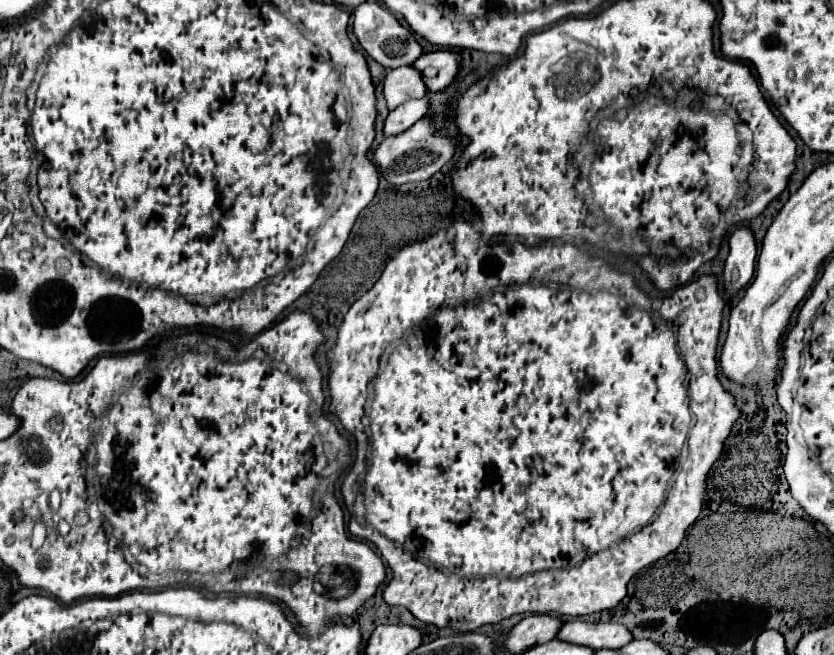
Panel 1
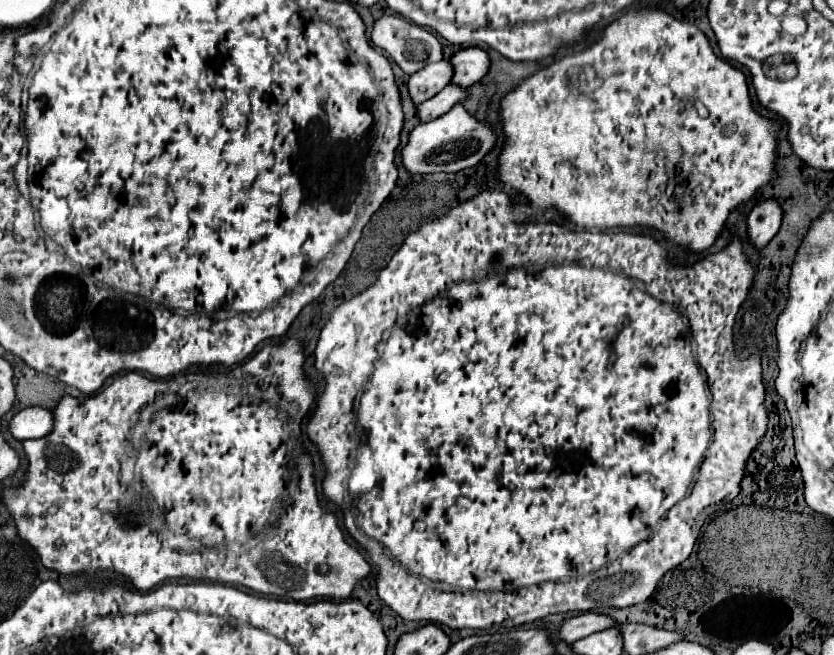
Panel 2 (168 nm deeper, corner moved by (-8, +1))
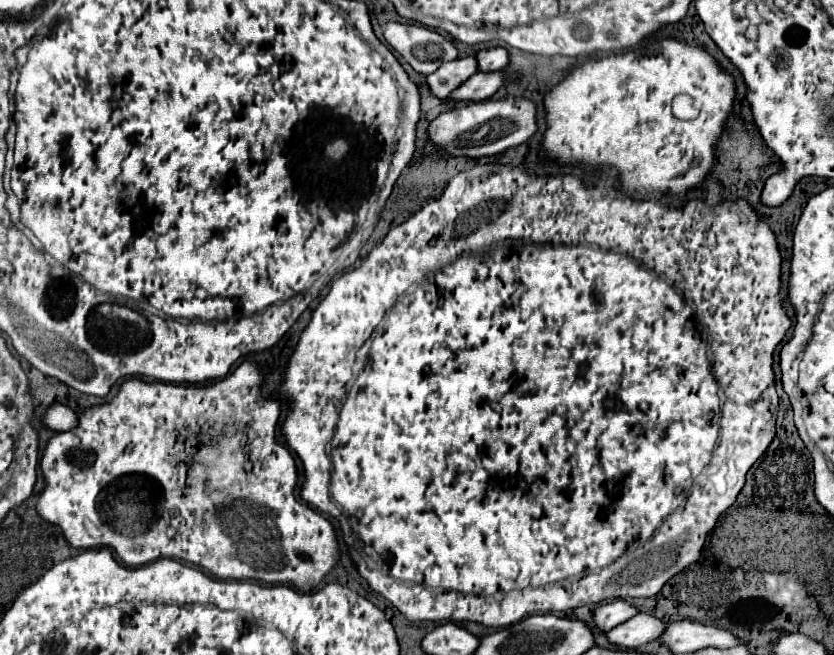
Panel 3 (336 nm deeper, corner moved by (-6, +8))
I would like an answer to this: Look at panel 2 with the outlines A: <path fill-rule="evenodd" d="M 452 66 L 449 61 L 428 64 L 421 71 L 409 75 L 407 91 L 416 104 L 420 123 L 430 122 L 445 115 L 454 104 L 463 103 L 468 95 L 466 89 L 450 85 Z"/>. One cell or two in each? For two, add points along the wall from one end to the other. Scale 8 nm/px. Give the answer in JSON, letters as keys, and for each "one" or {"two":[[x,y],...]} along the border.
{"A":{"two":[[449,85],[445,85],[427,99],[416,104]]}}

